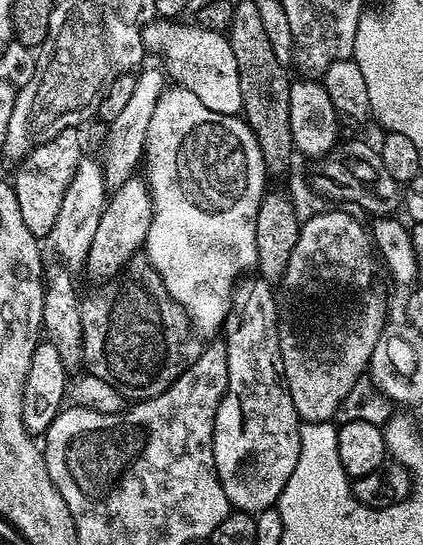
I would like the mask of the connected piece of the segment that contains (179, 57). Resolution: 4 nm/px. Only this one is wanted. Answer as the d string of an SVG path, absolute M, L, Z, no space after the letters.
M161 18L152 21L142 27L143 45L148 53L159 54L165 60L168 77L201 98L209 110L230 116L238 115L243 108L240 79L237 76L236 55L226 35L196 24L181 24L183 22L179 20Z

